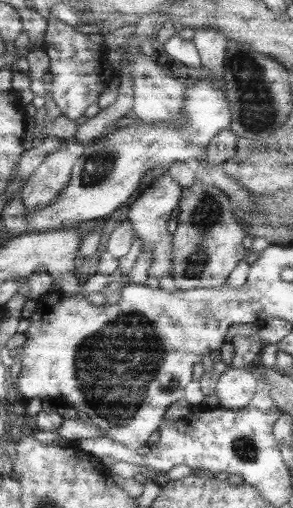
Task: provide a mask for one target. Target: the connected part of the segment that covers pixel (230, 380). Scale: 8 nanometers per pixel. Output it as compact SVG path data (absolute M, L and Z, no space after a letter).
M252 367L227 368L218 379L214 394L220 407L237 411L244 408L255 395L258 376Z

